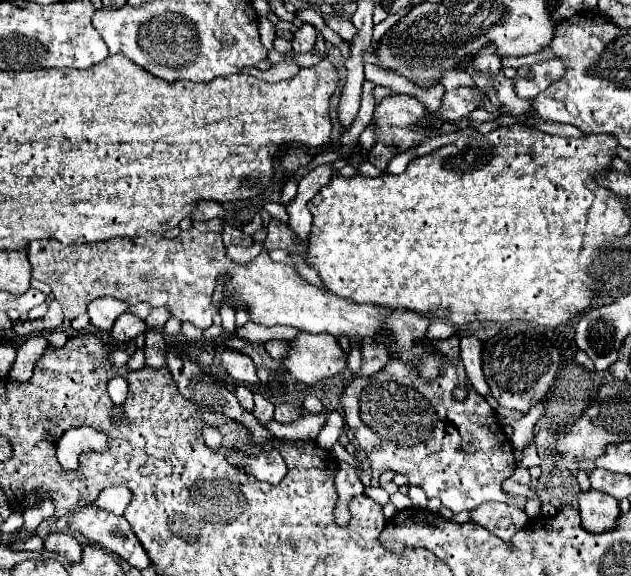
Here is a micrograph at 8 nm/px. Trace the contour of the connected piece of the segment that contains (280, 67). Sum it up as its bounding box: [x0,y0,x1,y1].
[242,61,300,81]

